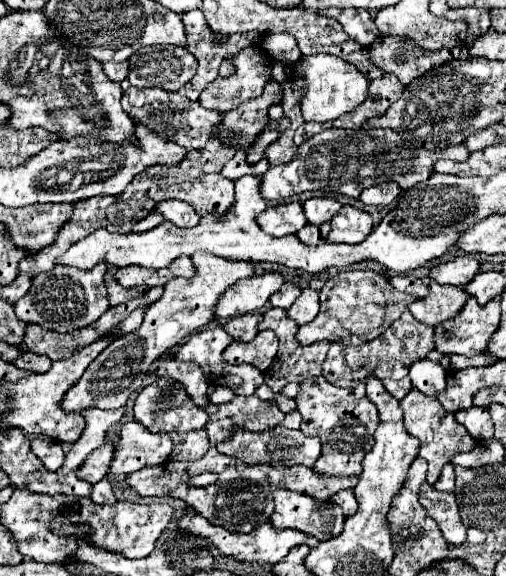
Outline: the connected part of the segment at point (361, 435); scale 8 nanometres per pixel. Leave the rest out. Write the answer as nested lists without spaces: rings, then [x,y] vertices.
[[[324,376],[308,378],[300,384],[300,394],[296,396],[298,412],[302,414],[300,430],[308,436],[318,436],[322,442],[322,454],[314,464],[320,474],[332,476],[354,476],[362,472],[362,460],[374,444],[374,430],[378,428],[378,410],[366,398],[364,384],[354,388],[338,388],[328,384]]]

